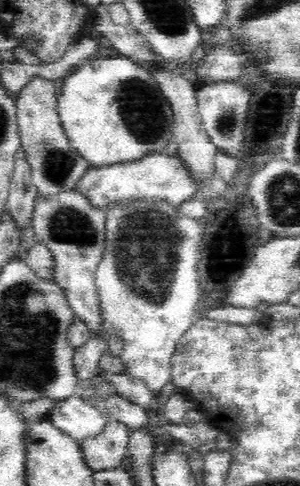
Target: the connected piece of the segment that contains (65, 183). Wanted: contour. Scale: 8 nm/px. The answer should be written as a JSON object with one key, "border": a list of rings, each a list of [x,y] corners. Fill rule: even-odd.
{"border":[[[35,79],[22,90],[22,94],[18,94],[16,102],[21,144],[26,149],[28,163],[32,165],[32,183],[37,186],[41,198],[52,198],[60,192],[75,190],[76,181],[90,167],[89,162],[70,146],[65,135],[57,111],[58,91],[59,83]]]}

